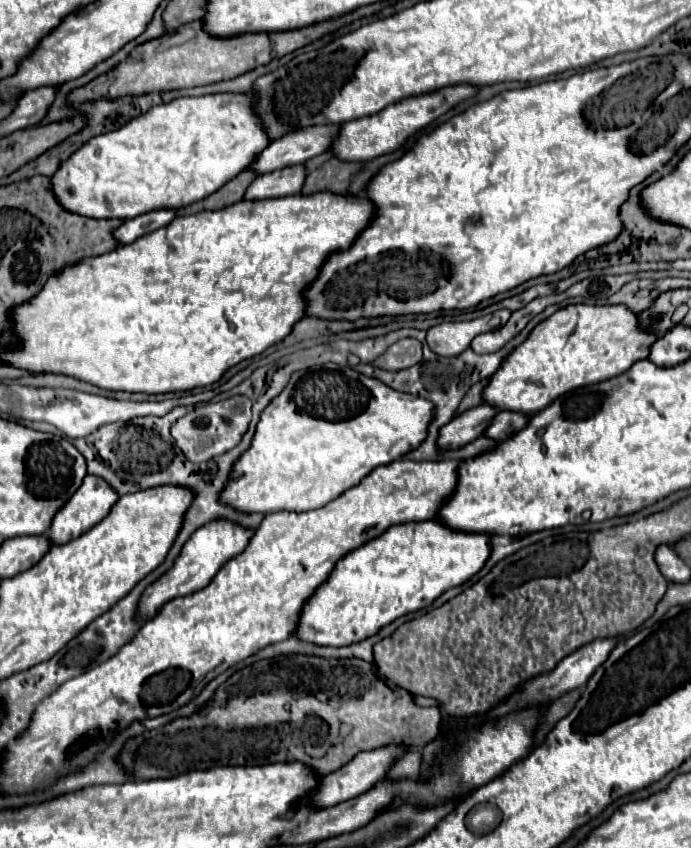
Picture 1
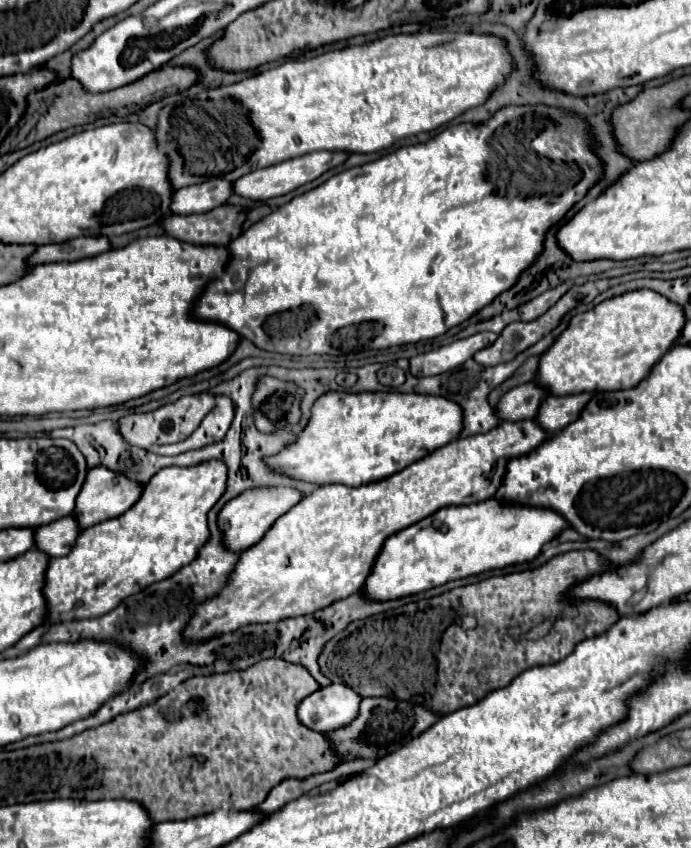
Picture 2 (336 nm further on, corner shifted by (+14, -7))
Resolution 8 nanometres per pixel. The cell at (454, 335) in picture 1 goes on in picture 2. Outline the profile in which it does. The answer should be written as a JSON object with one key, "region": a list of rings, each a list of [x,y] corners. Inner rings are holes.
{"region":[[[484,331],[484,333],[476,333],[468,339],[460,339],[450,345],[444,345],[436,351],[416,355],[410,359],[410,373],[414,377],[430,377],[430,375],[440,375],[444,371],[450,371],[450,369],[462,365],[464,361],[468,361],[482,347],[488,347],[490,343],[494,343],[496,337],[498,337],[496,333]]]}

